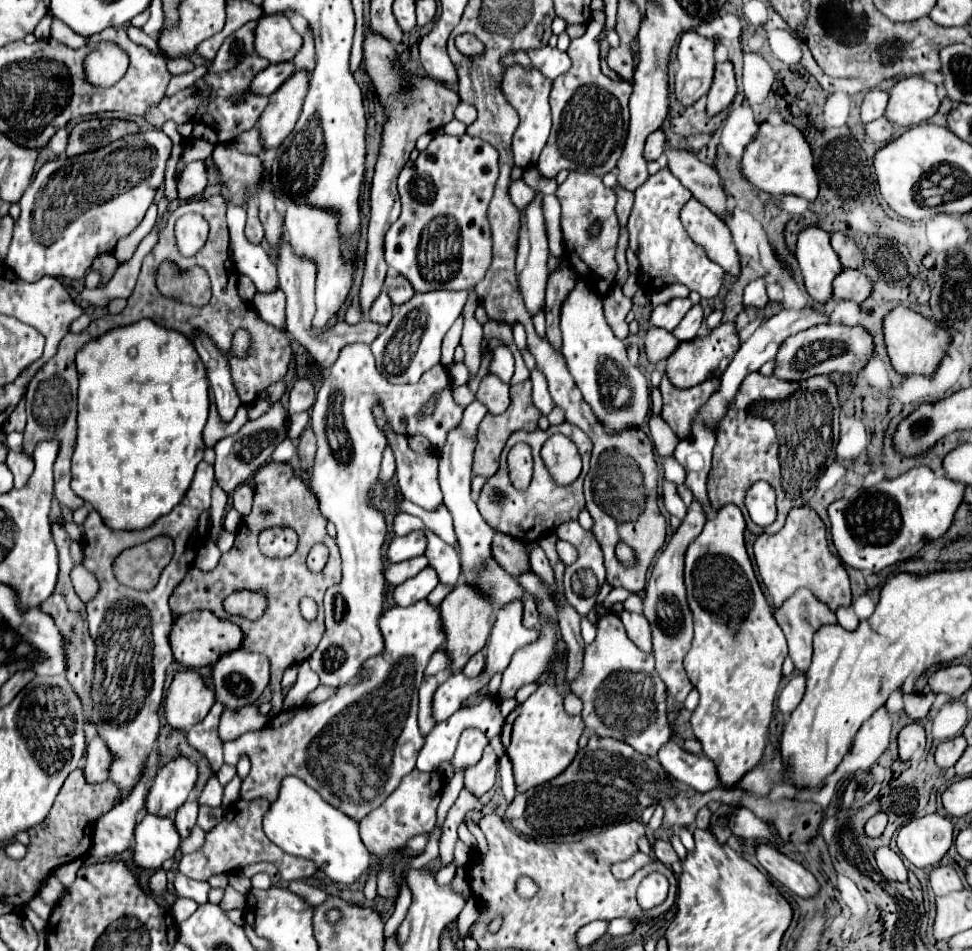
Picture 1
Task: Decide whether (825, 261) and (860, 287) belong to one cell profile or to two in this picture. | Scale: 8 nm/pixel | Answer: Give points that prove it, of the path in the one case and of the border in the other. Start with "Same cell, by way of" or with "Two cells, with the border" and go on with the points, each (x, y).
Two cells, with the border (833, 300), (832, 282), (833, 279), (835, 279), (835, 277), (839, 275), (840, 270), (842, 268)

